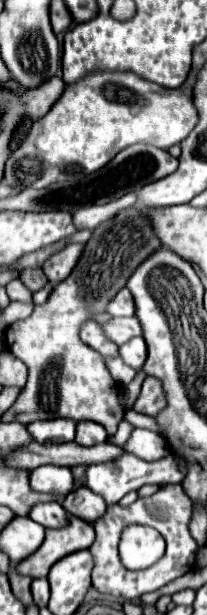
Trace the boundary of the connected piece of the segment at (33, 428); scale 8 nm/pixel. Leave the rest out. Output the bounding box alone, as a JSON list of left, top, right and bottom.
[26,418,76,444]

